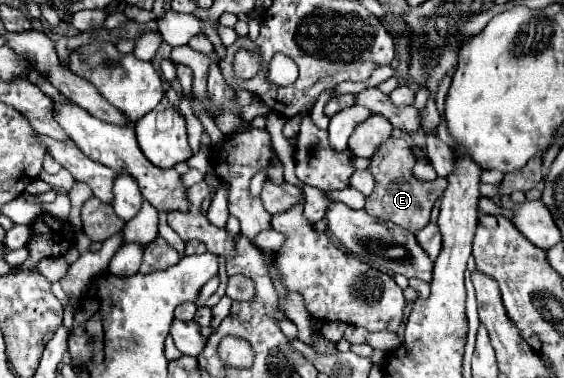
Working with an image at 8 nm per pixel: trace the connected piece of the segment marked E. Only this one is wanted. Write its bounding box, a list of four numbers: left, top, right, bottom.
[366,137,446,233]

